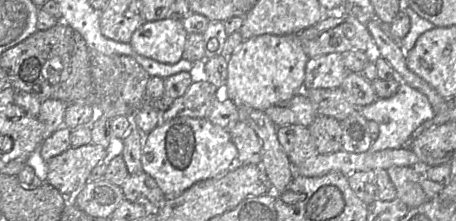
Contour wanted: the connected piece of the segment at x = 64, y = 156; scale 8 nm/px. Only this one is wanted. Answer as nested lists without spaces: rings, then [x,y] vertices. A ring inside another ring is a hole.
[[[93,143],[80,147],[70,147],[47,162],[45,183],[55,187],[65,197],[73,197],[89,181],[91,171],[99,162],[105,159],[106,155],[106,148]]]

